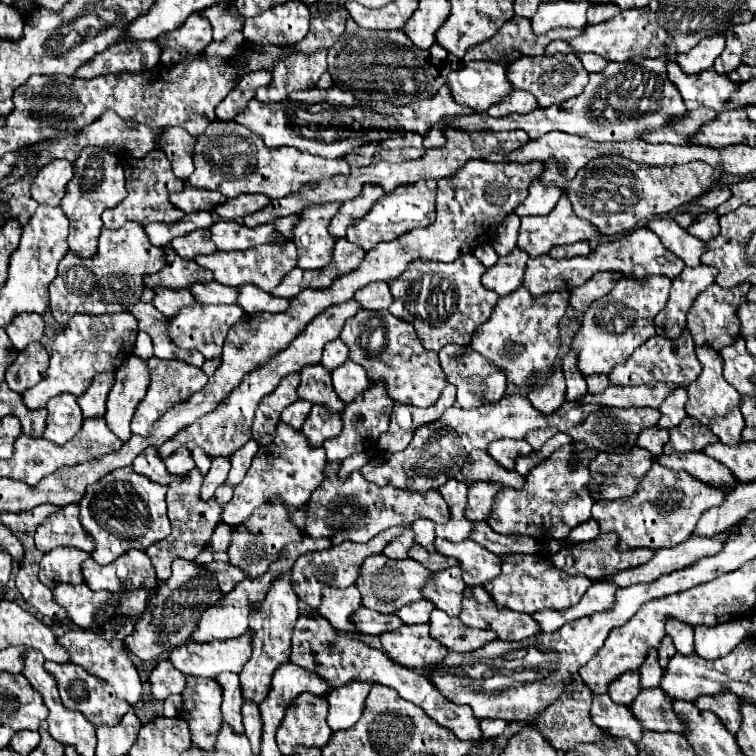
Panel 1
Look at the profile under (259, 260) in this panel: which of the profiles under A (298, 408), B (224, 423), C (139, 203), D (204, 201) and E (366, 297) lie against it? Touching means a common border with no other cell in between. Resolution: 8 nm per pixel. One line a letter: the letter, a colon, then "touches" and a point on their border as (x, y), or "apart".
A: apart
B: apart
C: apart
D: apart
E: apart

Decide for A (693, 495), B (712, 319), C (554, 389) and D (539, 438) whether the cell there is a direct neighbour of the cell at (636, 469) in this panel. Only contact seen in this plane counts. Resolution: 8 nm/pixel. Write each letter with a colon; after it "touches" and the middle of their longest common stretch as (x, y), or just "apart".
A: touches (633, 492)
B: apart
C: apart
D: apart

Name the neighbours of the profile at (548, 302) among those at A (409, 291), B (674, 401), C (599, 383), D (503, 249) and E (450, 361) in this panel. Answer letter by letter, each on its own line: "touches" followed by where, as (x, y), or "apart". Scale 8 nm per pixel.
A: touches (484, 321)
B: apart
C: apart
D: apart
E: touches (489, 362)

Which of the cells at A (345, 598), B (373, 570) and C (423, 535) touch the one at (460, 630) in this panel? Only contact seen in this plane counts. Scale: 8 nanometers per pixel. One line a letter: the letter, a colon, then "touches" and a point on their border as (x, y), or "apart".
A: apart
B: apart
C: apart

